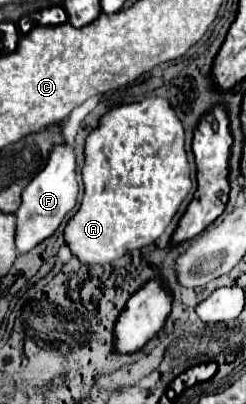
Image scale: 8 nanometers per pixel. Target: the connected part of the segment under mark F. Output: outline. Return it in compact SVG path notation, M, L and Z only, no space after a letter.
M70 144L54 146L46 168L38 176L34 176L32 182L22 190L22 204L16 210L16 250L18 254L30 252L40 242L50 238L58 230L66 214L76 206L78 182L74 174L76 174L74 148Z

